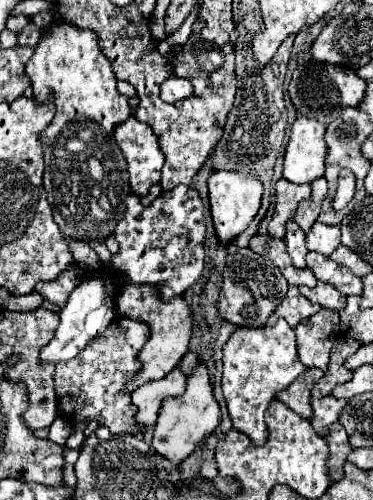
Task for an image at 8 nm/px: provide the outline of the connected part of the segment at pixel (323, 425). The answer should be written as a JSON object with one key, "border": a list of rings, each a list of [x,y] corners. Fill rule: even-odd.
{"border":[[[329,395],[323,399],[311,399],[311,405],[313,405],[313,413],[315,413],[315,417],[311,419],[311,425],[321,437],[325,437],[329,433],[329,427],[339,419],[343,405],[347,405],[347,401],[335,399]]]}

